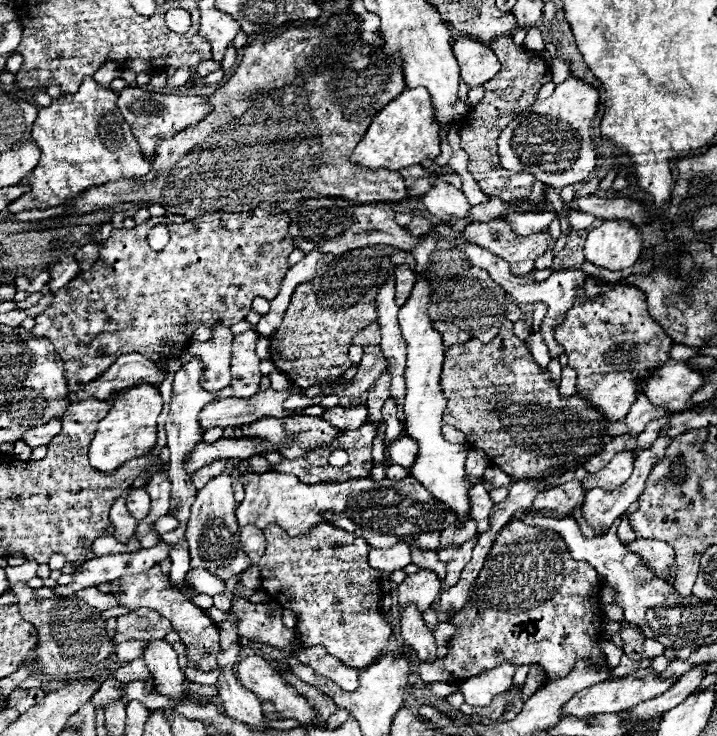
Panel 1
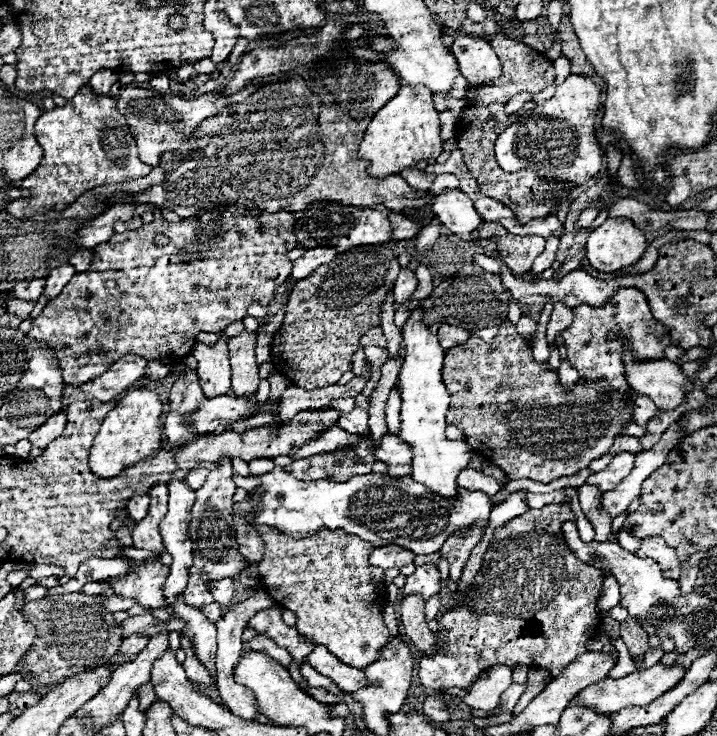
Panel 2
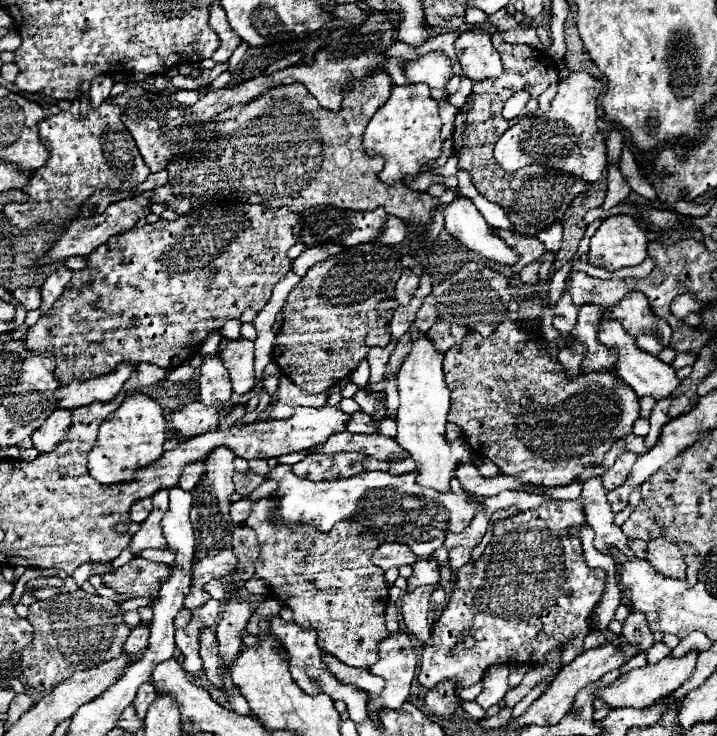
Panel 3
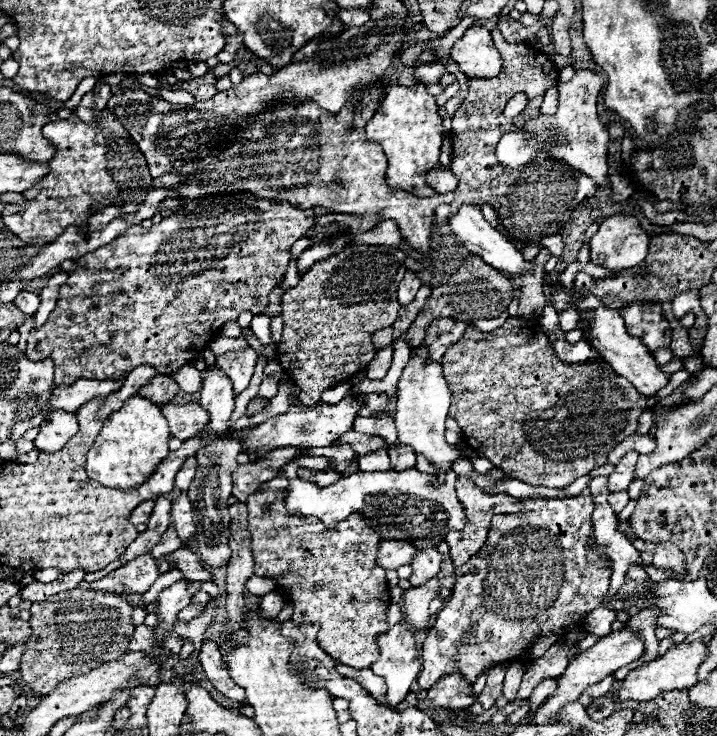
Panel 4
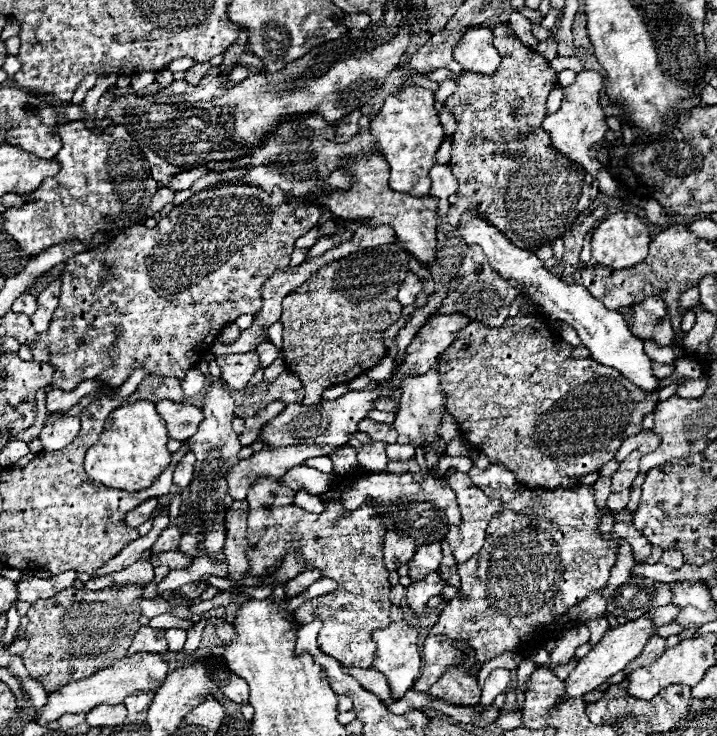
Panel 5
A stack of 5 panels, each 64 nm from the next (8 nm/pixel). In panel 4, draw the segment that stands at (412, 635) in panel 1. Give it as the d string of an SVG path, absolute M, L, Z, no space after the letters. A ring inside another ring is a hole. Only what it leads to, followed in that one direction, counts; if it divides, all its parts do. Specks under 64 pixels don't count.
M430 578L424 586L410 586L404 592L404 606L406 606L406 614L408 614L408 622L414 628L424 628L428 626L428 604L432 598L438 596L442 584L438 582L438 578Z

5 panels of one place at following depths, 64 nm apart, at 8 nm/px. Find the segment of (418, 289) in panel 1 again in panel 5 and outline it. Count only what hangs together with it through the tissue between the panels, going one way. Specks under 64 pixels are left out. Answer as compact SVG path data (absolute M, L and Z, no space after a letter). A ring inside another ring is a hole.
M428 370L422 376L410 376L402 388L400 388L400 410L394 420L394 428L398 434L406 434L414 440L416 446L422 446L422 442L432 442L438 436L440 428L440 416L444 412L444 394L440 390L440 376L438 370Z

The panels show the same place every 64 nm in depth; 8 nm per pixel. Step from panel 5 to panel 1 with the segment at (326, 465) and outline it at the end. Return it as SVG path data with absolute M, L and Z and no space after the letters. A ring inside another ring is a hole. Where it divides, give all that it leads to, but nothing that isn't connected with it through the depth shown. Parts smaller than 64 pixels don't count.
M269 471L261 475L250 473L244 477L248 481L245 486L245 498L236 508L236 518L240 526L254 524L258 528L264 528L268 524L278 524L280 528L290 532L290 536L296 536L296 534L306 534L316 524L328 522L334 528L342 528L350 534L364 538L372 548L392 546L396 542L404 542L406 538L412 538L416 546L422 550L438 550L440 532L458 522L456 514L452 514L448 506L444 506L442 502L436 502L436 498L432 498L432 494L428 494L428 490L410 476L404 480L388 480L388 478L372 480L368 476L368 478L352 478L348 482L320 482L320 484L302 484L296 476L276 471ZM476 484L470 490L470 520L476 522L478 532L482 534L484 530L488 530L488 514L492 510L492 500L488 496L488 492L484 490L482 484ZM326 510L332 510L334 514L332 520L324 518Z

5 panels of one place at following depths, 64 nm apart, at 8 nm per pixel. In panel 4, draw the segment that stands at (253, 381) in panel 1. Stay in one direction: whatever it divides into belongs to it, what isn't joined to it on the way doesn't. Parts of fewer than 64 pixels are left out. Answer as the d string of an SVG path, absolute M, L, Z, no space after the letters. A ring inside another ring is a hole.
M254 348L226 352L216 358L216 366L220 366L220 370L224 370L224 374L228 374L228 378L232 380L234 394L240 394L248 386L256 360L258 354L254 352Z

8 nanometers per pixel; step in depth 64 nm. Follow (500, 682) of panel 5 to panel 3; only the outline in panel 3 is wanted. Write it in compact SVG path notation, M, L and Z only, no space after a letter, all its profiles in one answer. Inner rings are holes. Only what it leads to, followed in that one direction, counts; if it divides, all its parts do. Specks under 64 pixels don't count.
M494 664L484 674L484 688L482 688L480 696L476 698L476 702L484 710L488 710L490 706L498 704L504 698L506 690L508 690L508 666Z

